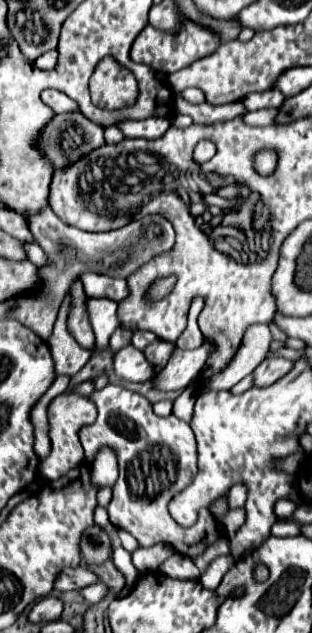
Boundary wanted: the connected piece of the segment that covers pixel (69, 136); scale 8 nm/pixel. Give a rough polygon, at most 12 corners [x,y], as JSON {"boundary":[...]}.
{"boundary":[[81,112],[55,114],[37,148],[53,172],[105,146]]}

